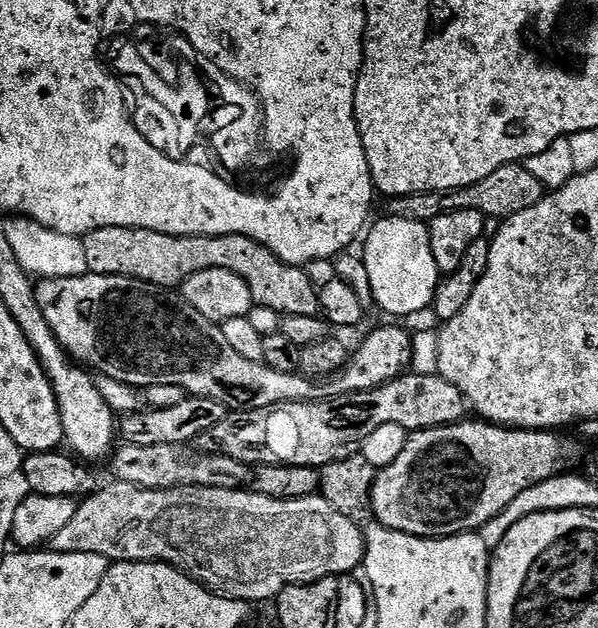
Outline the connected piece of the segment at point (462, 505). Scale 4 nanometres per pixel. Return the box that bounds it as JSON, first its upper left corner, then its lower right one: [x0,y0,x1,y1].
[372,418,582,536]

